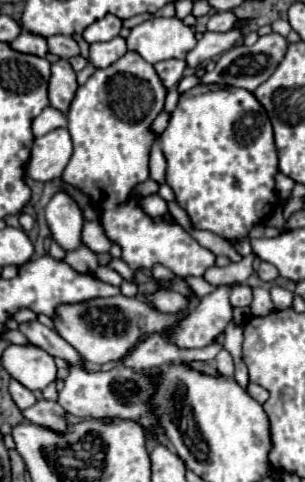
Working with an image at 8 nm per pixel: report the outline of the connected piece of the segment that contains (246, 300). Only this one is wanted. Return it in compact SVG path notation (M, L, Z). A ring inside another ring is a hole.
M237 284L231 290L231 304L233 306L251 306L253 302L253 288L247 284Z

